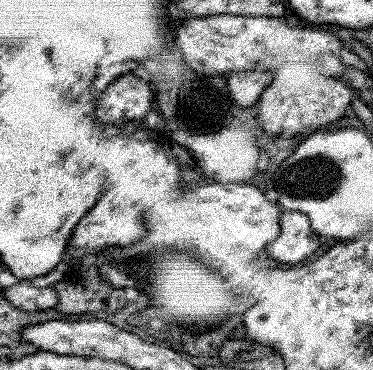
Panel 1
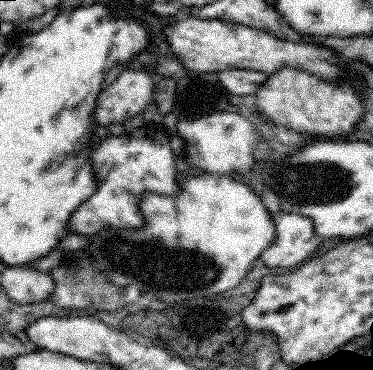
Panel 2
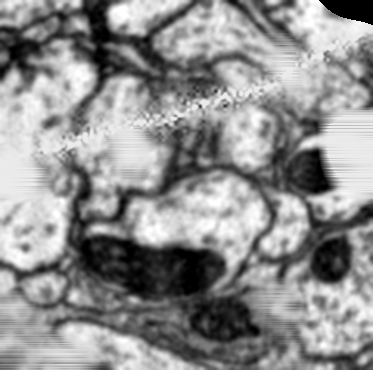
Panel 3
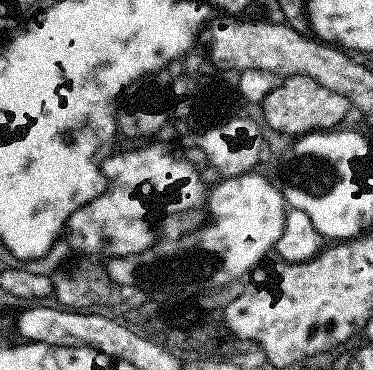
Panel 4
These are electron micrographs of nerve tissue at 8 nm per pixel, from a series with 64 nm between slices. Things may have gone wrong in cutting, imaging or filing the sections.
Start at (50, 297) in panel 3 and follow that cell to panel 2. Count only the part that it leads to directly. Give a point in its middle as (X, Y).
(23, 284)

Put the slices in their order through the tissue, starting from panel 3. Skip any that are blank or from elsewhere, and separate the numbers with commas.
3, 2, 1, 4

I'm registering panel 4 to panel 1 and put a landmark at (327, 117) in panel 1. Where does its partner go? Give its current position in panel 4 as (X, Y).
(324, 119)

